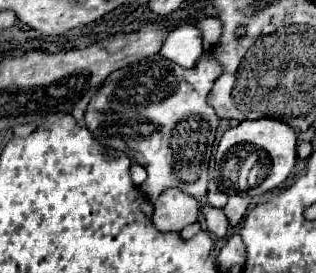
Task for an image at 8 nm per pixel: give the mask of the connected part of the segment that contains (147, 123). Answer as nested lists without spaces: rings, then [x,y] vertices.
[[[204,51],[192,69],[184,69],[168,59],[152,59],[148,63],[116,71],[92,97],[84,115],[88,131],[96,137],[96,141],[100,141],[100,145],[128,155],[148,171],[144,195],[150,203],[154,203],[156,197],[168,187],[178,187],[188,195],[194,195],[196,199],[206,195],[208,163],[218,129],[218,115],[212,107],[208,107],[206,97],[220,73],[222,65],[210,51]]]

